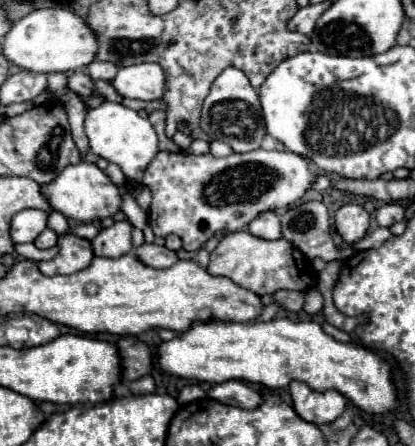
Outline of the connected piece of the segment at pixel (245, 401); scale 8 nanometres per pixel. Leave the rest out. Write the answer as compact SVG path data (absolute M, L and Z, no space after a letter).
M233 379L219 383L219 385L213 385L207 395L219 403L235 405L241 409L257 409L263 403L263 397L255 389L251 389L243 381L233 381Z

